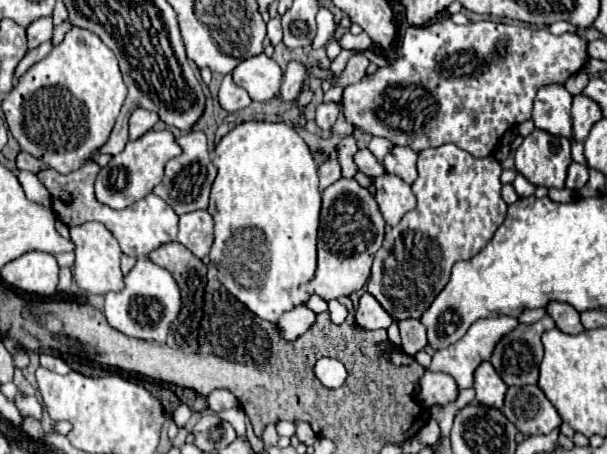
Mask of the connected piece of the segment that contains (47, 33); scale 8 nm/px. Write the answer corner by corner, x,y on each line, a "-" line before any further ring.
39,18
33,24
27,26
27,40
29,40
29,48
37,48
39,44
51,40
53,36
53,20
47,18

